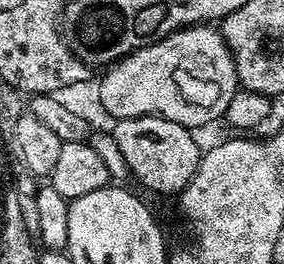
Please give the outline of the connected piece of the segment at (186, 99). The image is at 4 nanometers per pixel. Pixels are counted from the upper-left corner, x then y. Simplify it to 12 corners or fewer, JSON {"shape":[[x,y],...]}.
{"shape":[[212,24],[179,29],[111,65],[112,120],[160,116],[190,131],[238,90]]}

